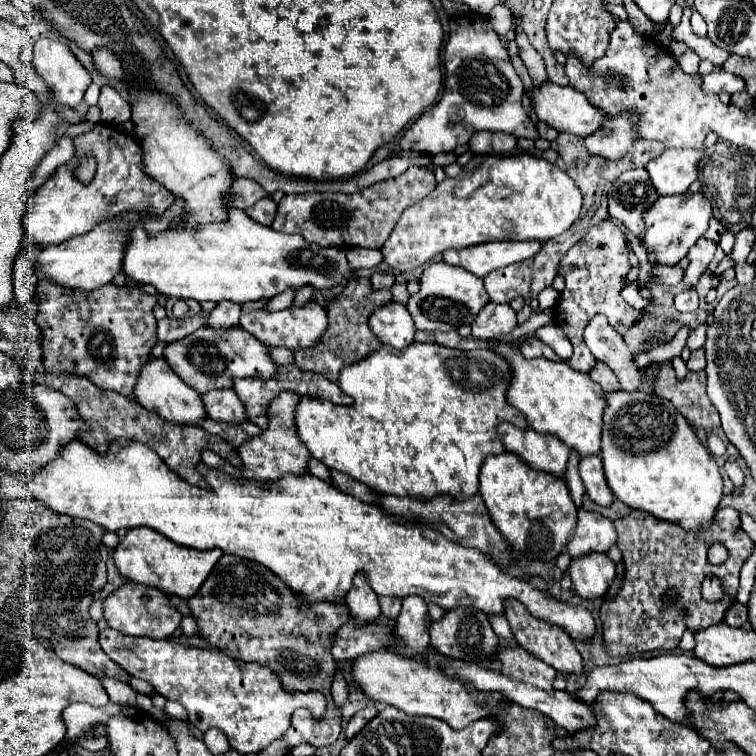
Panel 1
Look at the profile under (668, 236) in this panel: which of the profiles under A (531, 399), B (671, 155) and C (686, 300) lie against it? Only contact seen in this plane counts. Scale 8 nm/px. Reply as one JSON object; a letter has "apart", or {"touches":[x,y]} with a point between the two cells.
{"A":"apart","B":{"touches":[673,194]},"C":"apart"}

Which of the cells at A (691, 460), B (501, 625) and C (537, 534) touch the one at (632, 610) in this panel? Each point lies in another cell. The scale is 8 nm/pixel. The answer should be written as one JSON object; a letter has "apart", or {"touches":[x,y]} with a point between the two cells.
{"A":{"touches":[672,521]},"B":"apart","C":"apart"}

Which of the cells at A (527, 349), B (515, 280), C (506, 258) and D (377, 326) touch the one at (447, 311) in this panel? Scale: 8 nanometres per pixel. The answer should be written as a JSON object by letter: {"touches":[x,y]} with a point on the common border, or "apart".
{"A":"apart","B":{"touches":[485,290]},"C":{"touches":[463,269]},"D":{"touches":[411,317]}}

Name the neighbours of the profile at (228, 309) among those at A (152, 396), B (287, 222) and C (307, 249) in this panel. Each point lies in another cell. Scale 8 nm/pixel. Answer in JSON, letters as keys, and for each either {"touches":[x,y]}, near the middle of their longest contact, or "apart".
{"A":"apart","B":"apart","C":{"touches":[230,300]}}

